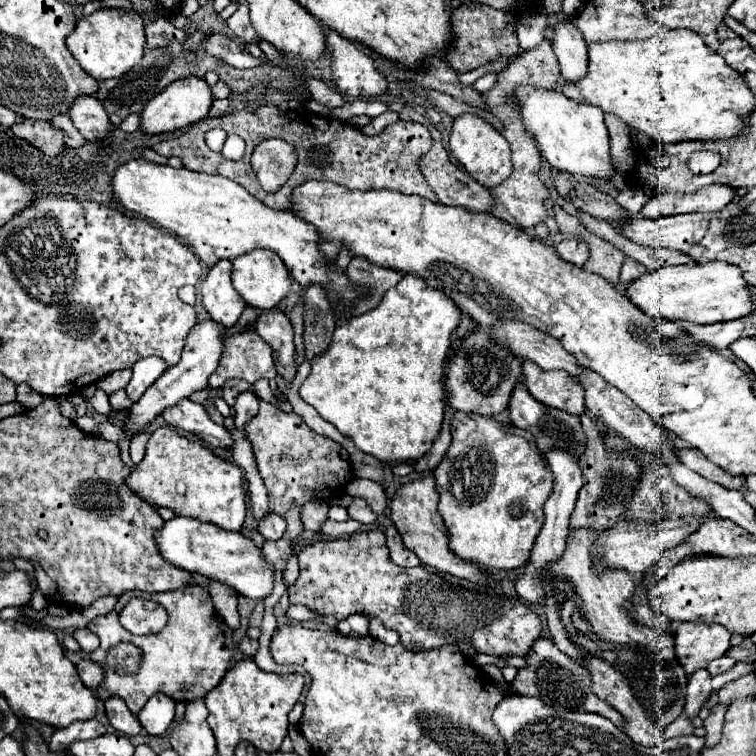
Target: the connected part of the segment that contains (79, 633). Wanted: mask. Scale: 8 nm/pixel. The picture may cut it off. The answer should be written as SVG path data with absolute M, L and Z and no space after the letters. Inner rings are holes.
M76 629L72 633L72 637L78 641L80 649L82 651L88 651L88 653L94 651L94 649L98 649L98 645L100 645L98 637L94 637L94 633L90 633L90 629Z

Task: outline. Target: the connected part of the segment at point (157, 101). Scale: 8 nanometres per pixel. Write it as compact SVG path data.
M190 77L182 81L174 81L166 91L162 91L158 97L148 101L148 105L140 113L140 131L146 135L160 135L160 133L170 133L178 129L186 129L204 117L208 117L212 105L212 93L210 85L204 79Z

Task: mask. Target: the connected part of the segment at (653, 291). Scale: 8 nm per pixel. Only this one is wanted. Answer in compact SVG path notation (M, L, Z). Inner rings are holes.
M722 261L706 263L706 265L676 265L662 267L652 273L644 273L634 279L624 295L646 315L654 319L670 319L670 321L696 321L696 323L718 323L740 319L752 311L752 293L744 281L744 277L734 269L734 265L726 265Z

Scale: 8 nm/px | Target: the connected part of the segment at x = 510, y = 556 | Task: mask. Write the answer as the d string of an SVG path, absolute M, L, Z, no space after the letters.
M456 411L450 429L452 445L434 471L434 477L440 493L438 511L448 527L452 553L462 557L464 561L474 561L480 569L490 573L496 573L498 569L508 571L522 567L528 561L534 539L544 525L544 503L554 489L554 475L544 455L538 453L536 441L528 431L500 423L488 415Z

